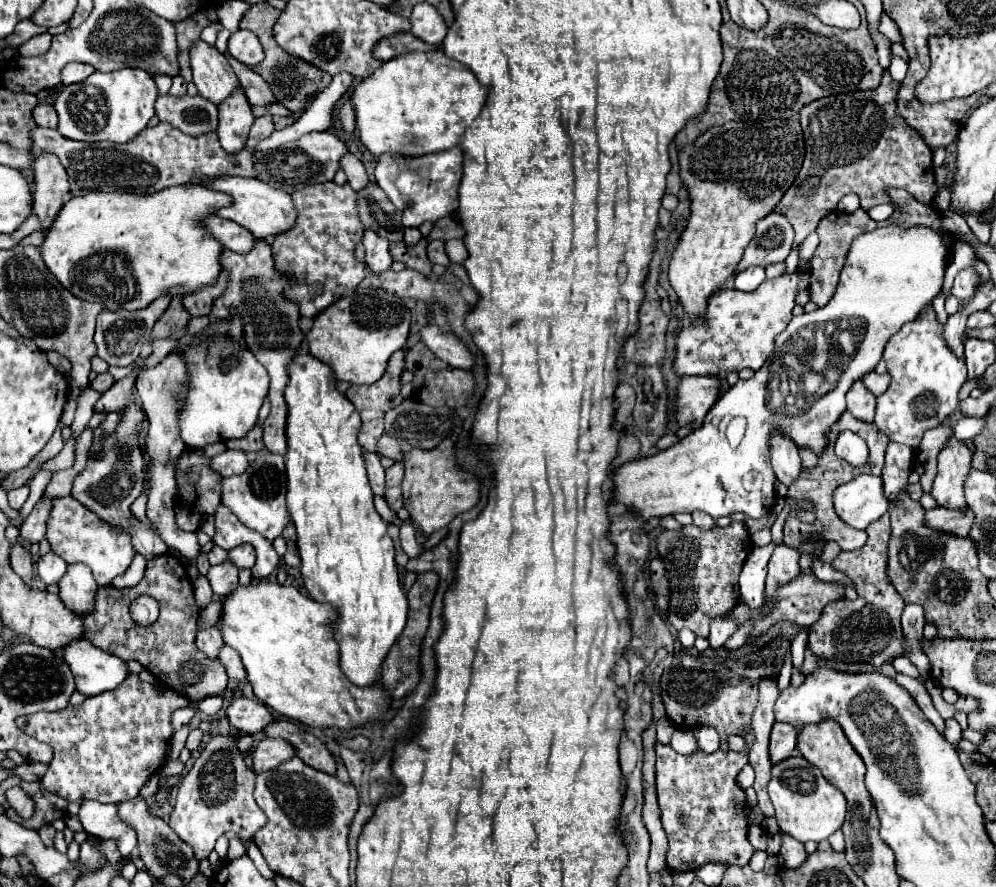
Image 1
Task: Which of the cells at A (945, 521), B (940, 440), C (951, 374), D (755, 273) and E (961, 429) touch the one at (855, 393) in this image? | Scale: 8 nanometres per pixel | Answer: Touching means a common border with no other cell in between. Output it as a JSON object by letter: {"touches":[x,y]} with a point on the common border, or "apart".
{"A":"apart","B":"apart","C":{"touches":[874,409]},"D":"apart","E":"apart"}

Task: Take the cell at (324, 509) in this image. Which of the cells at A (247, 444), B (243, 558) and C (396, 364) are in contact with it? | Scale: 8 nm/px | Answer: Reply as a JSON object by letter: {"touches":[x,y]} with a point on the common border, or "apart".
{"A":"apart","B":"apart","C":{"touches":[361,421]}}

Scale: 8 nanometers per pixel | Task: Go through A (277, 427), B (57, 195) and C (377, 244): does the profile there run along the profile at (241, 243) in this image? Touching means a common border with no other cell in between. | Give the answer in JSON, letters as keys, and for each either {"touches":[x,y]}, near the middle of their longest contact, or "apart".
{"A":{"touches":[242,253]},"B":"apart","C":"apart"}

